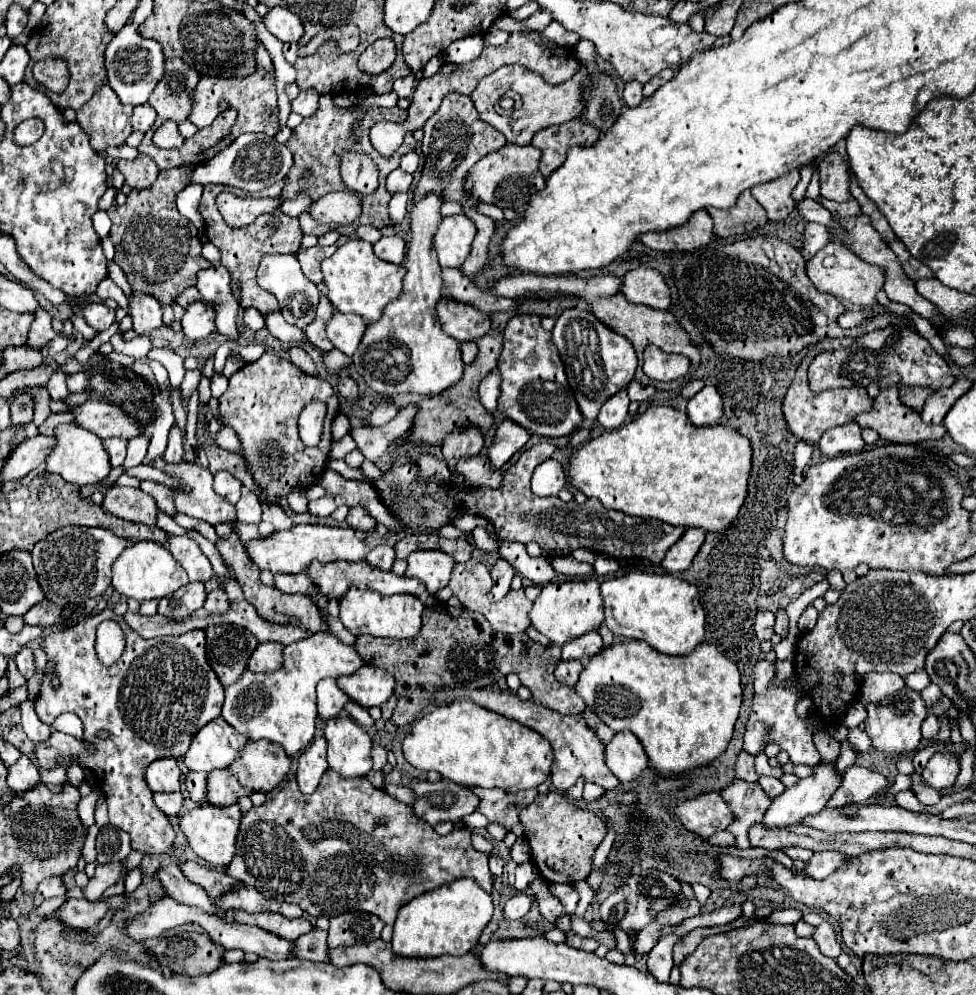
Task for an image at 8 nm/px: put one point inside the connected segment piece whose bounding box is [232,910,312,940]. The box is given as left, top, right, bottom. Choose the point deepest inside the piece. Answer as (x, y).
(290, 929)

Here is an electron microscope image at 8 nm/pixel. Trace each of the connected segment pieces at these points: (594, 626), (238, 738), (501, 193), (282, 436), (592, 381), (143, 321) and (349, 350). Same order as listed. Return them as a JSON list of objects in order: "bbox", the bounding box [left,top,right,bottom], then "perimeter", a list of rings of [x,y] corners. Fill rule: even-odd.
[{"bbox":[530,578,604,646],"perimeter":[[[594,578],[588,582],[566,582],[566,584],[546,584],[542,594],[536,598],[534,608],[530,610],[532,626],[544,634],[552,644],[564,646],[568,640],[574,640],[590,630],[598,630],[604,622],[604,606],[600,598],[600,584]]]},{"bbox":[182,718,250,772],"perimeter":[[[216,718],[194,736],[190,750],[182,760],[190,770],[212,772],[230,766],[230,762],[244,750],[246,742],[250,740],[238,734],[224,718]]]},{"bbox":[466,144,544,210],"perimeter":[[[506,144],[502,150],[486,154],[470,170],[470,178],[466,180],[466,186],[470,186],[474,196],[480,198],[482,202],[496,204],[498,208],[520,210],[520,208],[526,206],[526,202],[530,200],[530,196],[534,192],[544,188],[544,176],[538,170],[540,156],[542,156],[542,152],[538,148],[534,148],[532,144],[528,144],[528,146]]]},{"bbox":[218,352,340,504],"perimeter":[[[266,352],[256,362],[242,366],[238,372],[234,372],[228,382],[228,390],[218,398],[220,422],[224,426],[230,426],[238,434],[240,444],[242,444],[242,458],[246,460],[246,468],[252,474],[256,486],[266,496],[268,504],[280,504],[280,498],[286,498],[292,490],[316,484],[316,480],[318,480],[316,470],[324,470],[328,464],[328,454],[330,454],[330,446],[332,446],[332,420],[336,418],[338,410],[340,410],[340,400],[326,380],[304,374],[302,370],[292,366],[288,360],[284,360],[272,352]],[[314,400],[324,402],[328,406],[328,412],[324,418],[324,432],[322,432],[320,444],[316,448],[308,448],[308,446],[304,446],[304,442],[298,436],[298,416],[304,410],[304,406]]]},{"bbox":[552,306,638,420],"perimeter":[[[580,306],[568,308],[556,318],[552,342],[560,352],[570,388],[574,390],[582,416],[586,420],[596,420],[598,410],[604,406],[604,402],[618,390],[626,388],[634,378],[638,366],[634,346],[630,346],[630,342],[626,342],[626,338],[622,338],[620,334],[612,334],[612,330],[608,330],[604,322],[598,322],[598,318],[588,308]]]},{"bbox":[128,292,164,334],"perimeter":[[[132,292],[132,300],[128,304],[128,314],[134,320],[134,332],[136,334],[150,334],[152,330],[158,330],[164,326],[162,310],[158,306],[158,300],[144,292]]]},{"bbox":[328,312,366,356],"perimeter":[[[336,312],[328,326],[328,340],[346,356],[354,356],[358,350],[358,342],[362,342],[362,334],[366,332],[366,320],[358,318],[356,314],[340,314]]]}]

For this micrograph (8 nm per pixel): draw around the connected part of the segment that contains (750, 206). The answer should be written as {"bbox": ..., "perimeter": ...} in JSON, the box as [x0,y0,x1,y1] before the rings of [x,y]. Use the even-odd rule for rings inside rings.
{"bbox":[708,190,768,238],"perimeter":[[[750,190],[742,192],[738,198],[738,204],[730,210],[708,210],[714,220],[714,232],[718,238],[728,238],[734,234],[746,234],[752,230],[760,230],[768,218],[764,206],[750,194]]]}

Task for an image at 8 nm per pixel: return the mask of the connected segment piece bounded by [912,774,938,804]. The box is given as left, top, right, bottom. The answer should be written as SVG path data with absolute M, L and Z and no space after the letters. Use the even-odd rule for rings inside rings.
M912 774L912 790L914 790L914 794L918 796L920 802L924 802L924 804L938 804L938 792L932 790L932 788L922 786L918 774Z

